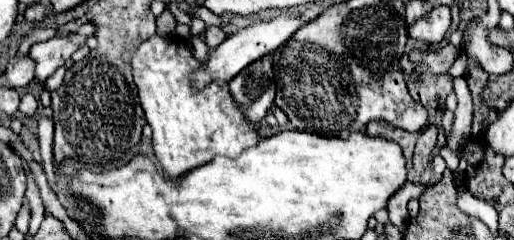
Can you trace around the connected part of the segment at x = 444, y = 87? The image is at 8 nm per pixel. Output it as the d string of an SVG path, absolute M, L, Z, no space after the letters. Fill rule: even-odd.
M409 39L405 46L405 53L400 58L399 63L404 72L409 94L414 100L421 102L430 112L429 126L441 128L441 116L443 116L445 108L439 110L439 104L445 106L445 98L447 98L447 92L449 92L449 78L451 76L449 74L433 74L425 64L413 64L412 67L409 54L412 49L419 49L420 45L420 41ZM433 78L441 80L441 88L437 88L439 80L433 80ZM439 90L443 92L443 100L437 100L437 92Z

